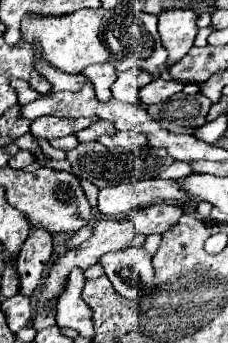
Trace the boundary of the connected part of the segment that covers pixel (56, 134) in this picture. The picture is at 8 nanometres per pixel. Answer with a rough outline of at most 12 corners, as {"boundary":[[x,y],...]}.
{"boundary":[[42,116],[30,124],[36,138],[70,136],[96,118]]}

